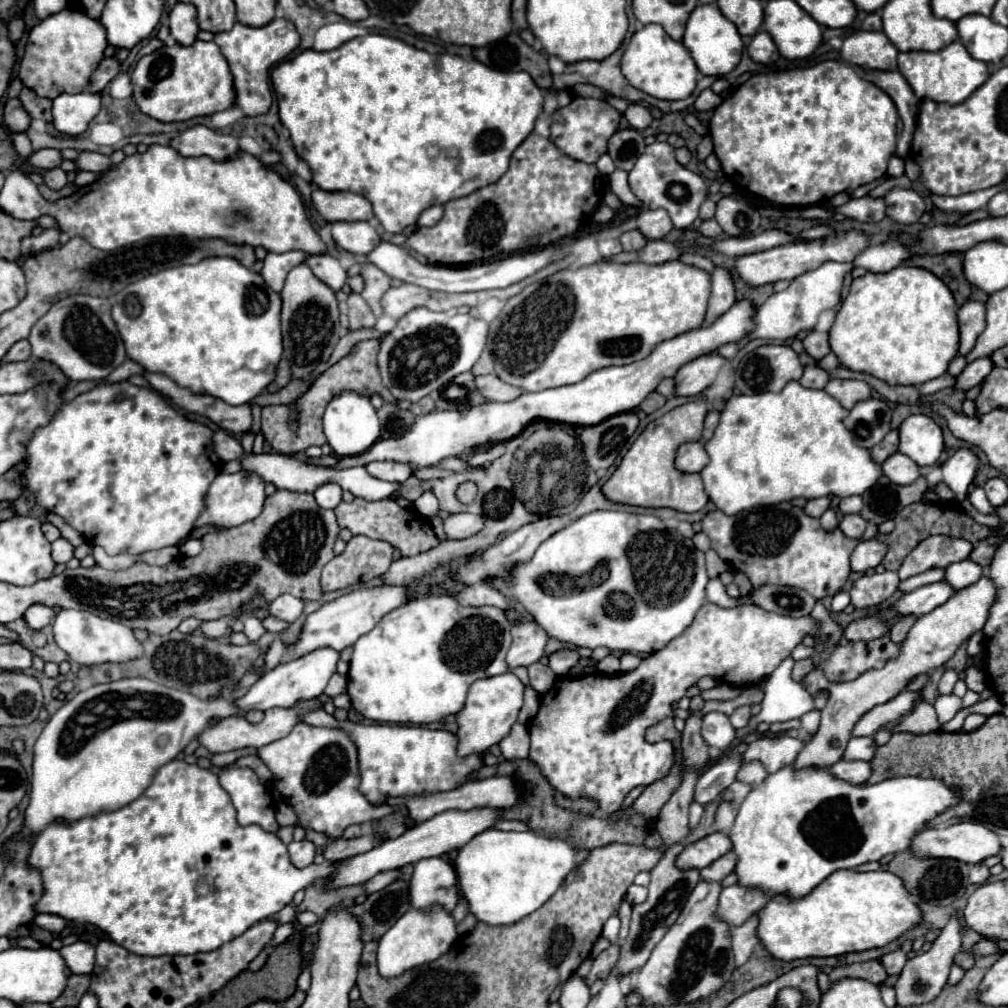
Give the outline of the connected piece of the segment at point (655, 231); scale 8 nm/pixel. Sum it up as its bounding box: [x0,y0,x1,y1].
[637,208,673,240]

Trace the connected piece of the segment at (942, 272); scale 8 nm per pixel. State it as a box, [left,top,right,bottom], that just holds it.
[905,254,989,306]

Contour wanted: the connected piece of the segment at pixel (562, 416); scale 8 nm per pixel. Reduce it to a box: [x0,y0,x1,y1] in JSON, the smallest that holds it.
[333,300,753,470]

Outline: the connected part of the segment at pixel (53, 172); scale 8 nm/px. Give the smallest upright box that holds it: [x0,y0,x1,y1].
[43,168,67,190]

